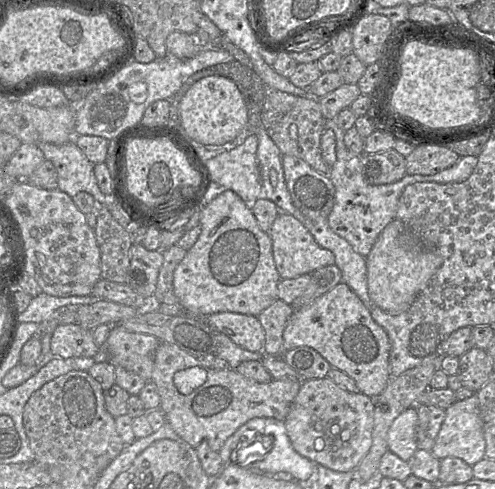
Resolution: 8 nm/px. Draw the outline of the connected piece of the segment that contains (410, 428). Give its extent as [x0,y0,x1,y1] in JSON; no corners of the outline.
[387,406,418,462]

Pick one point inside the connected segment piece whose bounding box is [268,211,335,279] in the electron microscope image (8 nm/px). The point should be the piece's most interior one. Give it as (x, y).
(295, 251)

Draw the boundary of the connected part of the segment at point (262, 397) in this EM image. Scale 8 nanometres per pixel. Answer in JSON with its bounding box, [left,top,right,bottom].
[151,341,302,452]

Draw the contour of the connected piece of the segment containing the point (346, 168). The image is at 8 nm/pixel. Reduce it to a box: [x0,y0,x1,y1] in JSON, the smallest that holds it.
[325,119,478,259]

